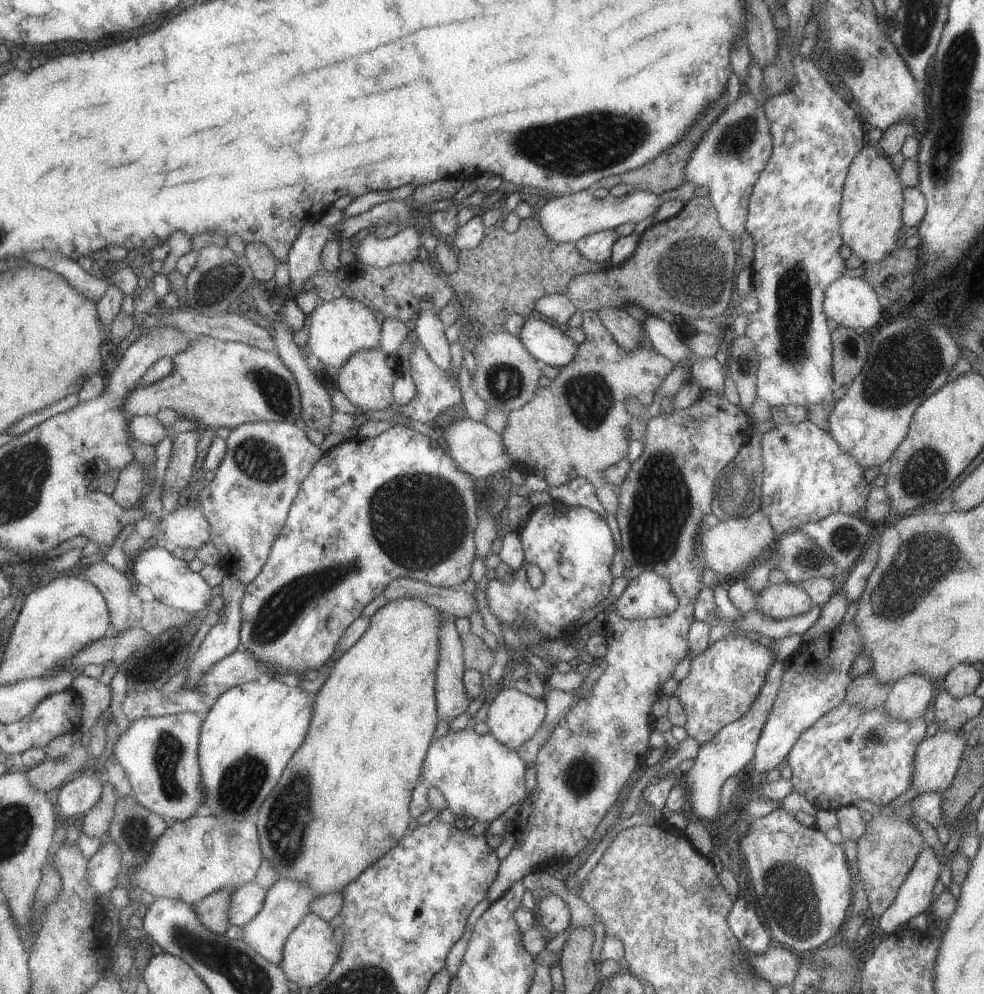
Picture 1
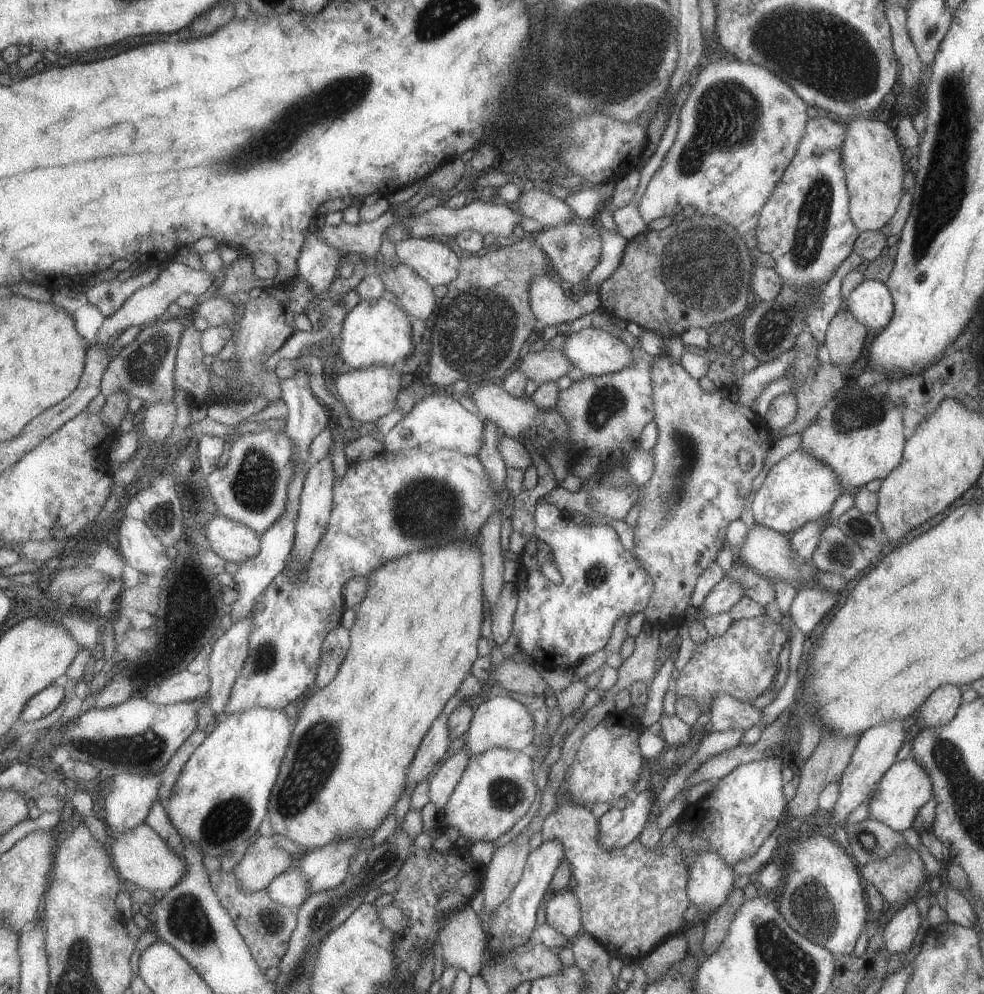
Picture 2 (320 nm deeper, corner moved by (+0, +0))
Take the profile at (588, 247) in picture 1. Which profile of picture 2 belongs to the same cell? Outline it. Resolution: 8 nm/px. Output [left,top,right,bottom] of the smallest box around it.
[532,220,601,288]

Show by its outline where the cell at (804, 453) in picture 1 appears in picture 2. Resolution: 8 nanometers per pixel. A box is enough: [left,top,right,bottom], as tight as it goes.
[749,448,842,535]

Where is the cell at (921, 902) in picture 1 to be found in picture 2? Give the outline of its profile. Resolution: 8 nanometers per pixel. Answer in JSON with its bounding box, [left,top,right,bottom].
[880,901,919,955]

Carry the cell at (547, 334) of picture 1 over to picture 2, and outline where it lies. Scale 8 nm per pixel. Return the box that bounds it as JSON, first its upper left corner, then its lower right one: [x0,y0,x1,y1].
[560,328,632,376]

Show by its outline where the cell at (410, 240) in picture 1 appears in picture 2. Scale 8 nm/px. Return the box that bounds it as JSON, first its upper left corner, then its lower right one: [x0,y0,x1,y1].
[394,238,459,287]

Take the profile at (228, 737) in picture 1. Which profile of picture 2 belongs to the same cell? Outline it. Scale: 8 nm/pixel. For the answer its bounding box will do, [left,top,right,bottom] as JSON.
[162,707,291,858]

